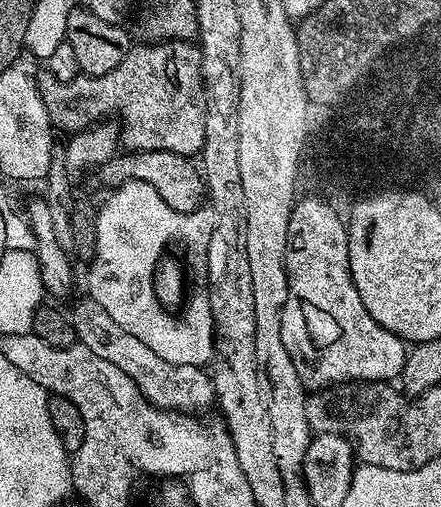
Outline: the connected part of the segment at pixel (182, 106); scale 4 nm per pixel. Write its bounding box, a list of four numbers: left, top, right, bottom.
[33,41,207,158]

